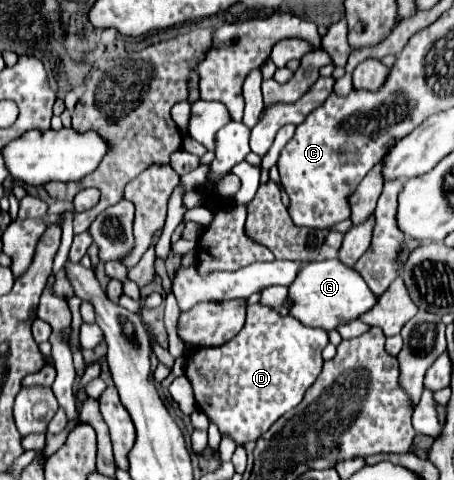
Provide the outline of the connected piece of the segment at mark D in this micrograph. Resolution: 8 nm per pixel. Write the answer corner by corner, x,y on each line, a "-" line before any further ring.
250,305
246,315
244,329
230,341
220,347
198,347
186,363
186,377
192,383
198,409
208,415
220,429
220,433
230,435
238,445
256,441
270,425
292,407
296,407
306,389
318,379
322,371
322,349
328,345
328,331
310,329
292,315
280,317
276,311
264,305

